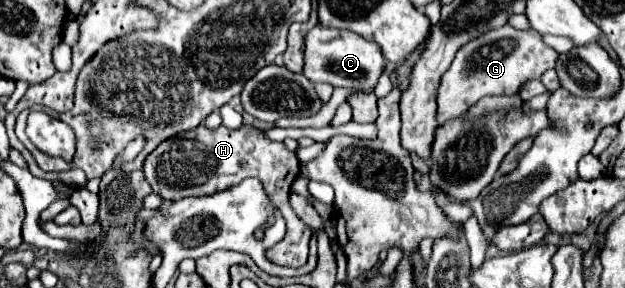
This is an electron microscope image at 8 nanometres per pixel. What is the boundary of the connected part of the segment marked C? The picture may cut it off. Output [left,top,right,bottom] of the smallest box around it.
[303,26,385,92]

